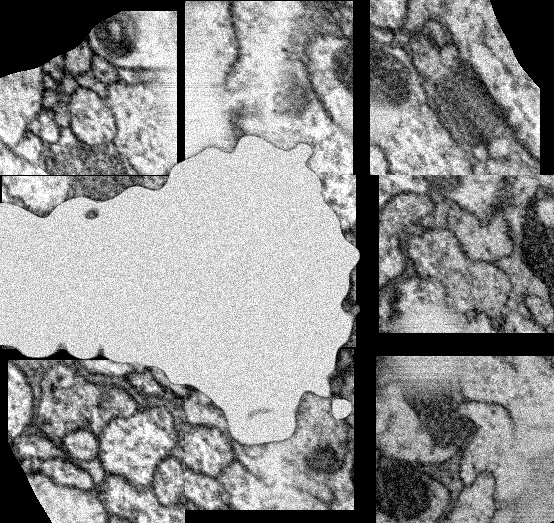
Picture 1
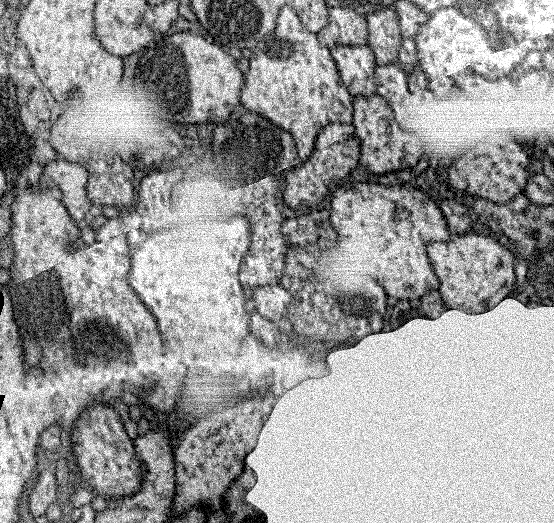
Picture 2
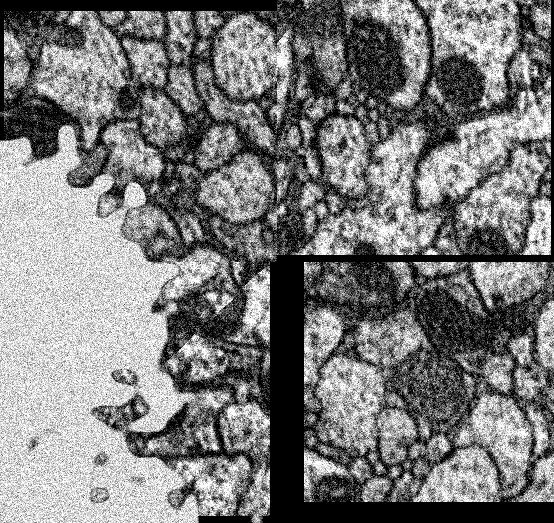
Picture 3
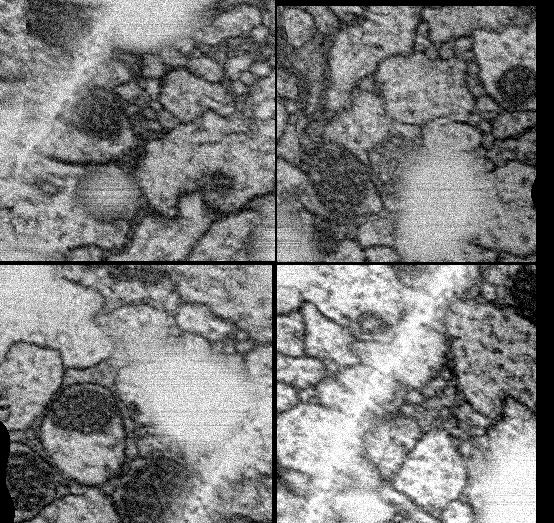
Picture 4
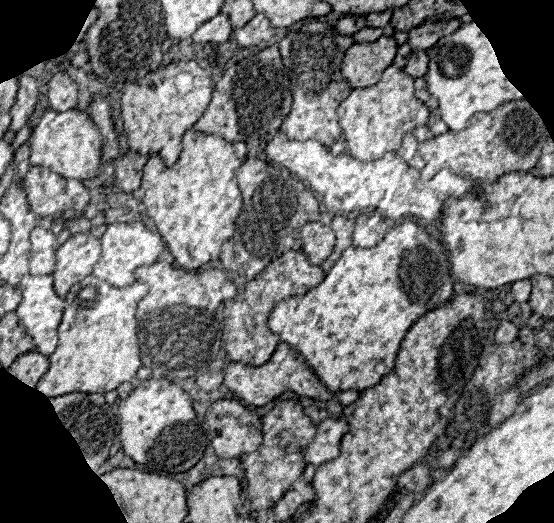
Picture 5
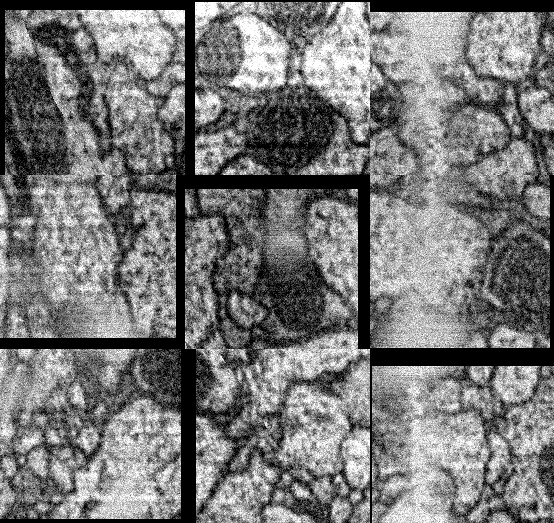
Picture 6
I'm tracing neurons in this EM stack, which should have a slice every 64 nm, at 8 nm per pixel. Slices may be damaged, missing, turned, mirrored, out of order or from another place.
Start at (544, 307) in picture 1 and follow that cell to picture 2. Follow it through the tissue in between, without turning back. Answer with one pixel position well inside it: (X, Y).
(37, 104)

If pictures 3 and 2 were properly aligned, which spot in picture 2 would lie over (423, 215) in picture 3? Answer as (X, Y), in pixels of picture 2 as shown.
(190, 505)

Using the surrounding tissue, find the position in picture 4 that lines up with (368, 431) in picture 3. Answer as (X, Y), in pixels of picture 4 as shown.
(452, 110)

